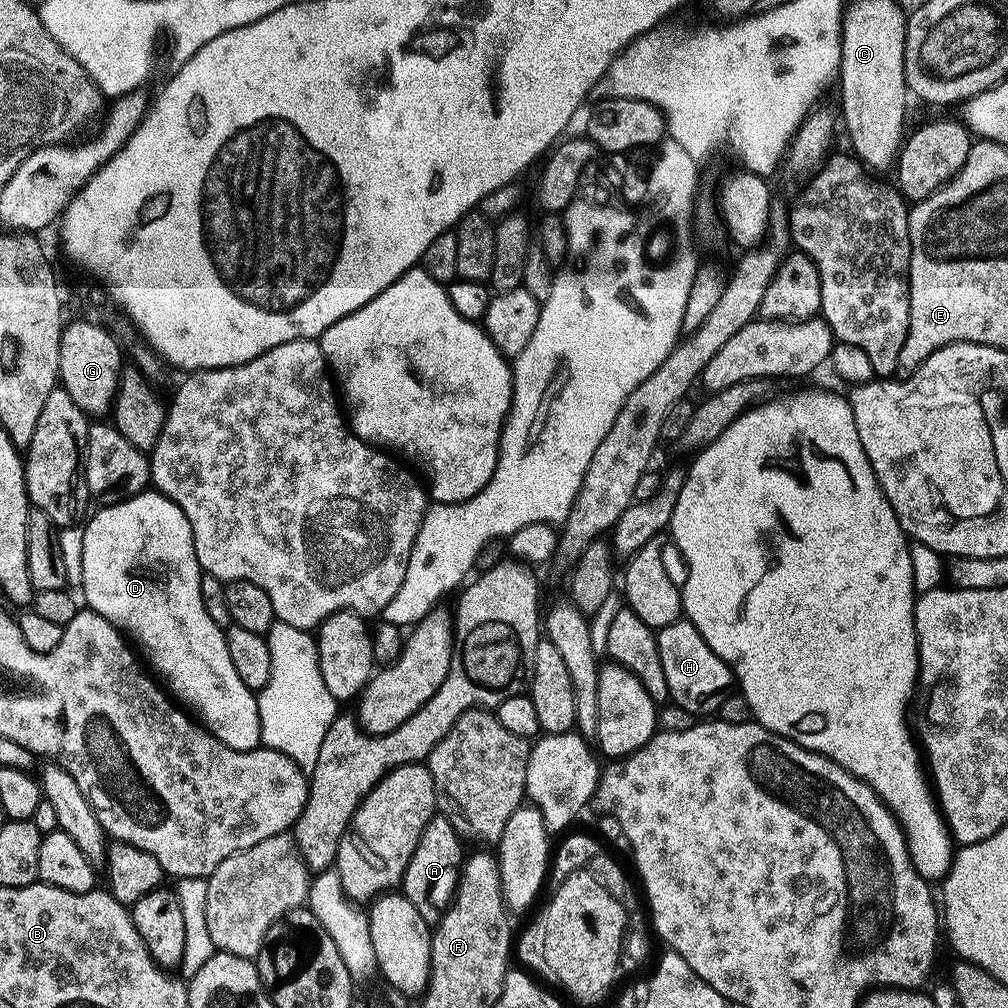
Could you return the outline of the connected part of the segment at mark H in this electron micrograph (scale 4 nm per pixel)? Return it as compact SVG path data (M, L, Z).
M687 618L659 629L658 654L662 654L662 667L666 670L666 686L670 686L671 703L682 710L689 711L697 718L712 718L719 713L722 702L733 695L732 667L722 662L722 658L718 658L710 646L706 646L706 638L698 634Z

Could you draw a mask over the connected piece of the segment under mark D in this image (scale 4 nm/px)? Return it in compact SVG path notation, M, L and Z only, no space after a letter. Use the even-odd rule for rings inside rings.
M155 490L99 510L101 512L92 521L89 519L84 528L82 595L88 599L87 607L119 628L146 660L148 655L147 663L156 667L155 675L163 681L167 691L185 709L195 713L208 731L230 746L230 750L252 752L261 747L260 701L257 693L251 692L246 682L238 678L238 670L234 670L225 629L219 628L214 618L206 614L206 602L202 602L205 573L198 562L194 534L186 514L182 514L173 500Z

